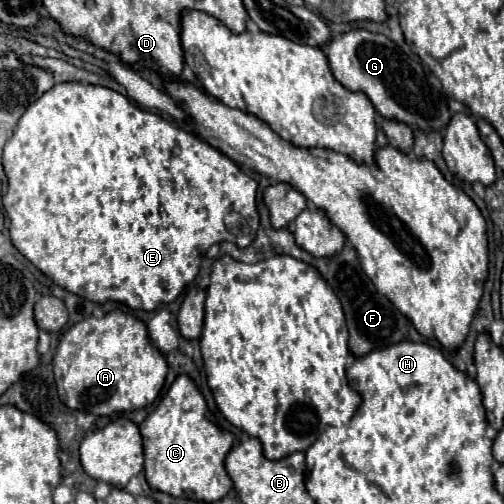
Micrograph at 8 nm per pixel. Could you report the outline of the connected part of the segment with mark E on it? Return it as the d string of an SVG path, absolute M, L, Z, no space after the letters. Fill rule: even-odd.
M64 82L56 84L48 92L44 92L32 106L26 108L22 118L16 124L14 136L4 146L2 154L2 166L8 178L8 192L2 198L4 210L10 218L10 238L12 244L18 248L18 252L28 258L42 274L46 274L54 284L60 288L78 294L82 298L88 298L98 304L106 302L120 302L126 304L132 310L154 310L160 304L170 304L178 298L178 294L188 286L198 270L204 254L212 244L220 244L224 240L234 242L240 248L246 248L254 238L258 230L258 210L256 210L256 188L258 182L250 178L248 174L240 172L234 160L230 160L220 150L212 148L208 142L204 142L198 136L192 136L164 118L142 110L140 106L132 104L126 96L104 88L104 86L92 86L86 82ZM230 212L240 214L240 222L236 222L232 228L226 224L226 216Z

